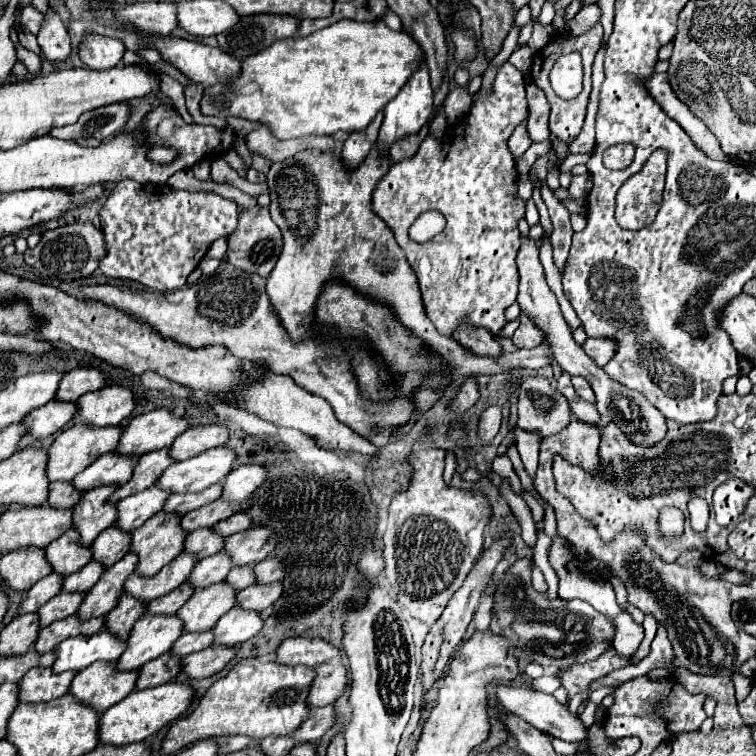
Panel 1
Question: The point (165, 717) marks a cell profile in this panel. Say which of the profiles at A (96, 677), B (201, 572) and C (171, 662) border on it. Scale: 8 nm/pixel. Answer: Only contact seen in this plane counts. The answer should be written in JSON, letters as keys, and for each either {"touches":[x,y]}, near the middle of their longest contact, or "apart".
{"A":{"touches":[116,702]},"B":"apart","C":{"touches":[154,686]}}

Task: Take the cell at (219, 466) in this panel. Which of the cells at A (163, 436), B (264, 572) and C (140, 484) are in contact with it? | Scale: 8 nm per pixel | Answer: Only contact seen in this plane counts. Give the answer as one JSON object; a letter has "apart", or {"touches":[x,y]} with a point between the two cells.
{"A":"apart","B":"apart","C":{"touches":[161,473]}}

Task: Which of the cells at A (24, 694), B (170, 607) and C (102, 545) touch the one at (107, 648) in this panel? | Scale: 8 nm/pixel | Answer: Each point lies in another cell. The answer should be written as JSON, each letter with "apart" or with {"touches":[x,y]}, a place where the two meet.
{"A":{"touches":[60,673]},"B":"apart","C":"apart"}

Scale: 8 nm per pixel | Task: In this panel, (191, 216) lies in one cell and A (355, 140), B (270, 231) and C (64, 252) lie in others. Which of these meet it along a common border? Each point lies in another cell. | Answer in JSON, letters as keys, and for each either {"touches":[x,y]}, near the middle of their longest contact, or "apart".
{"A":"apart","B":{"touches":[237,224]},"C":{"touches":[105,248]}}

